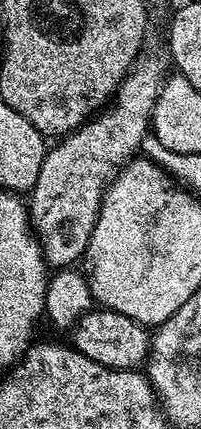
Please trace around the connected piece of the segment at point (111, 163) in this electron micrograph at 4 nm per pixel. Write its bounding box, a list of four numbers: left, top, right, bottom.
[29,54,169,269]

